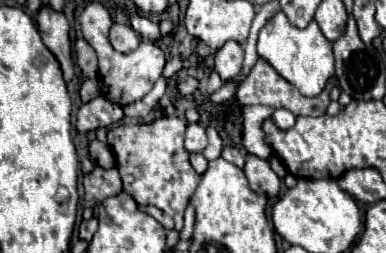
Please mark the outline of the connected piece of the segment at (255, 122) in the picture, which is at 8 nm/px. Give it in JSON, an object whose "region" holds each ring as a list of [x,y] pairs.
{"region":[[[253,105],[253,107],[241,107],[243,113],[243,147],[257,155],[267,159],[271,155],[271,147],[265,141],[265,131],[263,131],[263,123],[265,119],[273,113],[271,107],[263,107],[263,105]]]}

